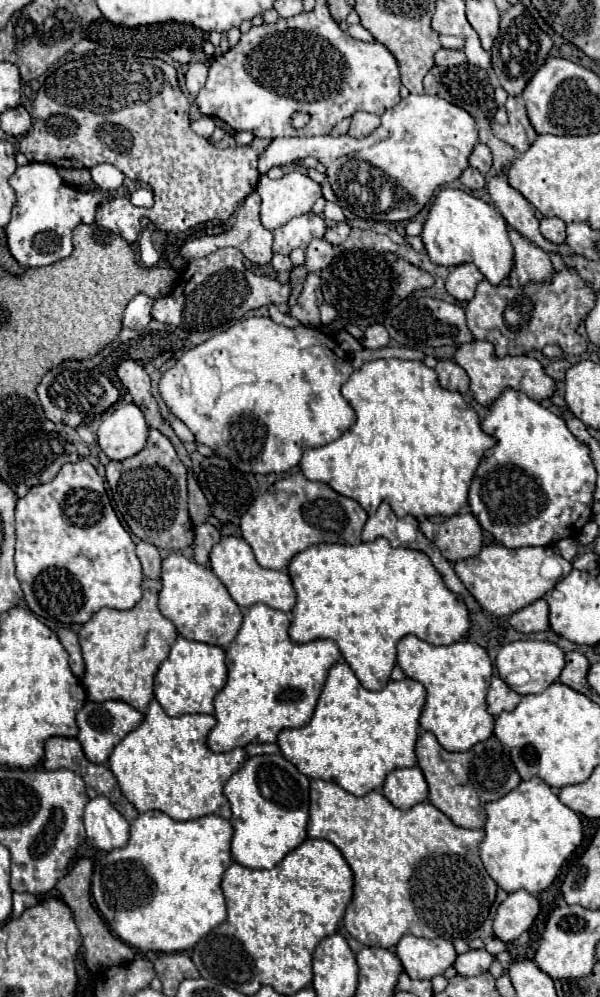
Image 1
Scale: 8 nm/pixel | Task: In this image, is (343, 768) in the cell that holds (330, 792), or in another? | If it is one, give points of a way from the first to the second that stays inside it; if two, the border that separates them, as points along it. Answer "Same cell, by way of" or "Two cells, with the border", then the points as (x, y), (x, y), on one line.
Two cells, with the border (311, 780), (323, 779), (324, 781), (331, 781), (336, 783), (336, 785), (340, 785), (348, 793), (359, 797)

